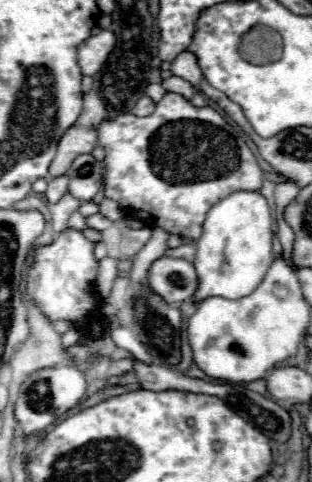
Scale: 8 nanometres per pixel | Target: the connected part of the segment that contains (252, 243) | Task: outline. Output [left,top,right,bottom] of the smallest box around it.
[193,192,273,304]

